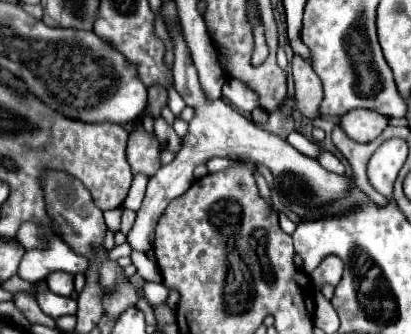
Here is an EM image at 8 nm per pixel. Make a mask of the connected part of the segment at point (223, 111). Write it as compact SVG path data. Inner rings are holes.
M179 32L179 34L169 34L169 36L175 44L173 84L175 84L177 92L183 96L183 100L187 102L187 106L195 106L197 110L195 110L195 118L189 122L189 132L183 138L183 148L179 150L175 160L171 164L163 166L155 174L155 178L151 178L147 184L147 194L145 194L145 200L143 200L139 212L137 212L135 226L133 226L131 234L127 234L127 242L131 244L133 250L139 250L139 252L151 250L155 224L157 224L159 216L163 214L165 206L191 186L195 166L205 164L207 160L211 160L215 156L243 160L243 162L255 164L255 166L267 166L271 170L271 174L277 178L275 188L281 196L281 202L301 218L309 218L317 208L331 204L331 202L337 202L349 194L349 190L351 190L349 176L345 176L345 174L341 176L341 174L333 174L333 172L325 170L313 158L291 148L291 144L287 144L287 140L259 128L257 124L253 124L251 120L241 116L225 100L219 98L215 102L207 102L203 98L203 90L199 86L195 68L191 66L191 58L187 54L187 46L183 42L183 34Z

